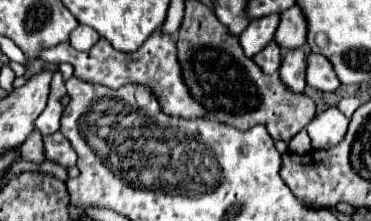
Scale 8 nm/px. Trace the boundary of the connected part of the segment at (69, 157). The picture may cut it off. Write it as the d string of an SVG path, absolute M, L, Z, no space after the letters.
M59 131L43 137L43 151L45 151L45 157L53 163L59 163L63 167L75 167L77 165L77 155L75 155L73 147L69 145L69 141Z

